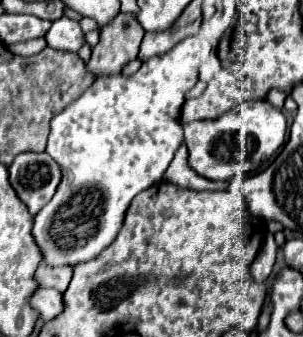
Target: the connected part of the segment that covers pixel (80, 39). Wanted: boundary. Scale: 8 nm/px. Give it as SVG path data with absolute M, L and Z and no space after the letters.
M61 16L61 18L51 22L51 28L45 34L45 40L55 50L77 52L83 46L85 36L83 36L83 30L79 28L79 24L75 20L71 20L67 16Z

